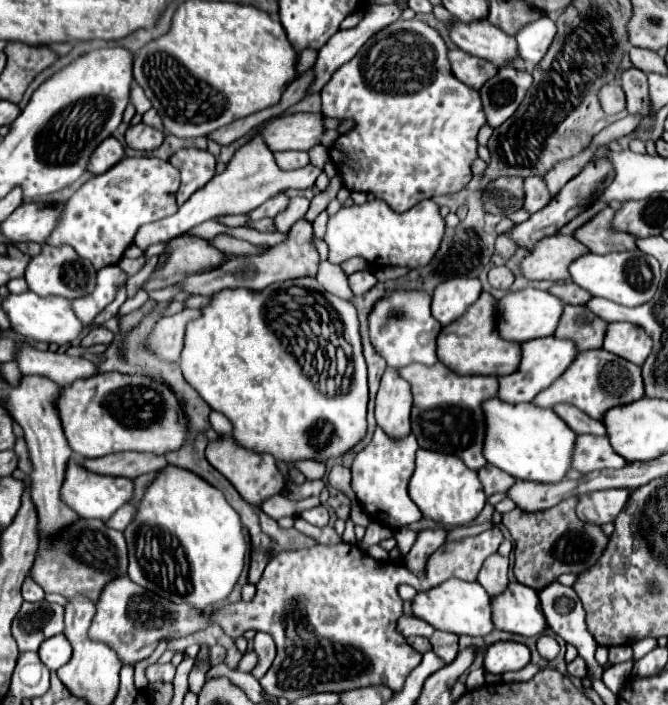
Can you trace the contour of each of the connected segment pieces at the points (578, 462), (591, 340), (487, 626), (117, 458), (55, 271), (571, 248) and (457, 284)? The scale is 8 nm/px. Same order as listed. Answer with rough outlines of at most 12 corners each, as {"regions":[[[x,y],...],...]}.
{"regions":[[[578,435],[572,467],[580,473],[622,469],[610,441]],[[566,305],[556,337],[578,351],[600,349],[608,323],[584,305]],[[448,579],[414,597],[412,611],[436,629],[484,637],[492,597]],[[126,451],[80,465],[98,475],[136,479],[168,463],[160,455]],[[70,245],[30,259],[24,277],[38,295],[88,295],[96,269]],[[574,237],[540,239],[522,259],[526,279],[568,281],[588,249]],[[448,279],[434,289],[432,317],[446,327],[480,297],[480,281]]]}

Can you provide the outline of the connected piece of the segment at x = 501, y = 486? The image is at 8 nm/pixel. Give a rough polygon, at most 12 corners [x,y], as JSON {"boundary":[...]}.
{"boundary":[[494,465],[478,471],[484,493],[490,497],[508,491],[516,479]]}

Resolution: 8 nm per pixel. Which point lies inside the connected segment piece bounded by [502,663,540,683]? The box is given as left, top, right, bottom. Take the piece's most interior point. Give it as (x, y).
(528, 672)

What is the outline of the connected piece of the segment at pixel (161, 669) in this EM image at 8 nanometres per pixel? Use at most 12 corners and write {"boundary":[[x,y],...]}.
{"boundary":[[172,663],[150,665],[146,677],[150,683],[172,681],[176,667]]}

